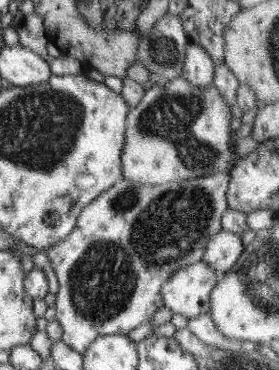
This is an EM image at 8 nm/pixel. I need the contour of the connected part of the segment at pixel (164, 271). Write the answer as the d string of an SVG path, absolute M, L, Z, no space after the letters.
M218 172L210 176L191 179L176 179L172 182L157 185L133 185L132 181L127 181L123 178L122 180L115 182L112 188L103 192L88 204L88 206L82 209L82 212L78 215L76 226L72 229L72 232L68 233L68 236L58 244L46 249L46 254L48 255L48 258L50 258L51 266L56 273L59 282L59 290L56 293L55 304L56 321L62 327L61 340L69 348L72 348L75 352L82 352L84 354L88 349L88 346L96 338L103 335L126 336L136 327L139 327L141 324L153 319L156 311L163 306L161 293L162 285L173 275L173 272L176 272L179 268L200 261L209 238L223 230L221 220L222 215L229 209L229 206L227 205L227 190L230 177L229 172Z

